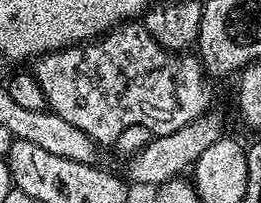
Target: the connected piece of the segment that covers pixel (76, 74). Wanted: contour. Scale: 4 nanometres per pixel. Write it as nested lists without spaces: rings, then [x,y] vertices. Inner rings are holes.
[[[138,20],[123,22],[89,42],[41,54],[33,59],[32,73],[44,92],[47,107],[56,116],[64,116],[68,124],[76,124],[76,128],[80,128],[80,132],[84,132],[95,144],[117,143],[120,132],[133,126],[148,128],[154,136],[171,134],[184,128],[184,124],[201,118],[211,109],[210,101],[214,98],[211,79],[202,69],[202,59],[197,53],[164,48]]]

